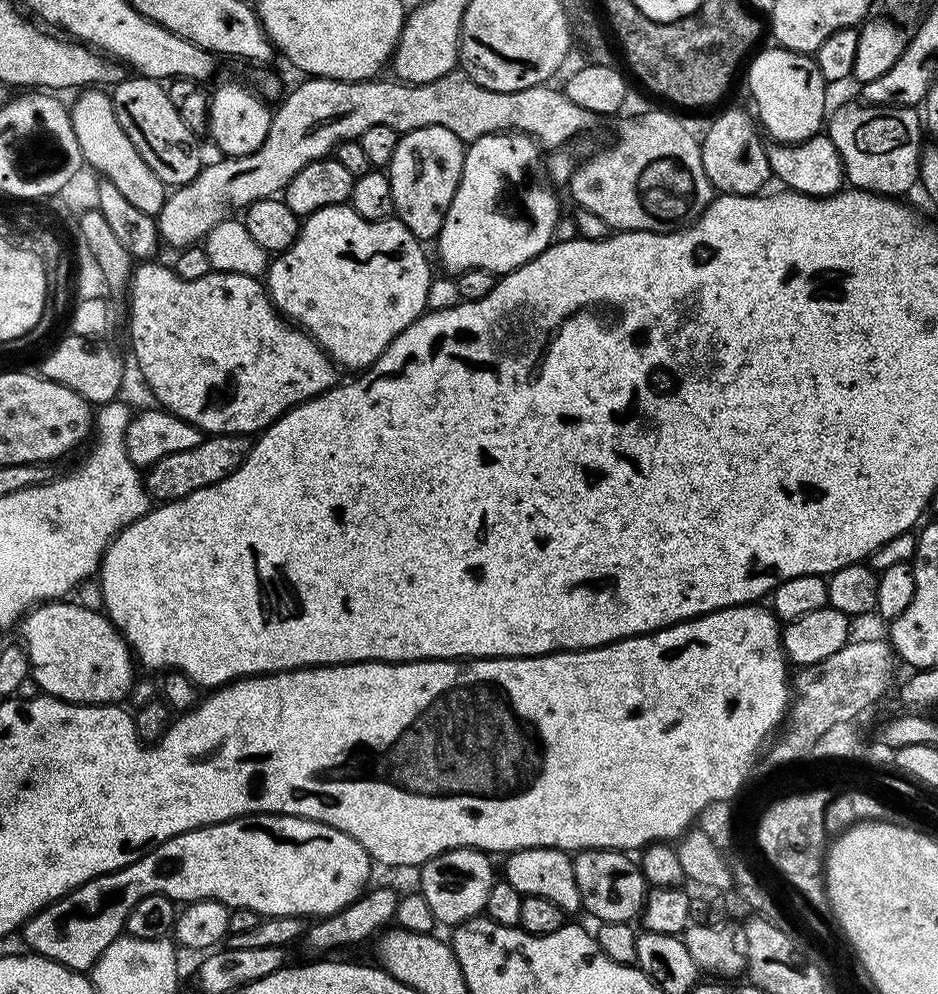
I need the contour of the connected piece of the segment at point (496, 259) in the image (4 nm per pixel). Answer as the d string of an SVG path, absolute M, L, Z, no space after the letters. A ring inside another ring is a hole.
M495 132L489 136L483 136L471 141L464 149L464 165L462 166L462 178L458 182L458 190L450 202L450 210L446 210L446 218L442 222L440 235L434 241L434 247L440 251L440 260L444 268L451 274L459 274L471 268L481 268L487 272L503 274L520 268L526 262L530 262L538 254L542 254L548 245L553 243L556 236L556 226L562 219L560 204L556 201L557 193L546 183L542 175L542 148L531 136L525 136L523 132Z

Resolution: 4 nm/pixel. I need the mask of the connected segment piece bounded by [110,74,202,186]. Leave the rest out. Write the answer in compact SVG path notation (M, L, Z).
M139 74L129 75L111 89L114 114L118 114L118 126L126 130L126 138L134 142L134 150L146 158L146 166L158 174L165 186L189 184L202 167L197 133L182 122L177 101L168 97L163 83Z

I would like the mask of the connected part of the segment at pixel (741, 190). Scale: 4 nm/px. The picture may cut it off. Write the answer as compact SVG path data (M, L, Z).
M728 108L708 129L700 140L702 170L710 178L713 189L725 196L755 196L763 193L768 180L773 179L765 141L760 141L757 121L751 111Z

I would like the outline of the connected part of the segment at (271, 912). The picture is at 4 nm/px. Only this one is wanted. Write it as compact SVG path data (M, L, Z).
M279 814L238 816L234 820L227 820L221 824L208 824L205 828L195 828L189 832L178 834L166 842L157 844L156 847L149 850L149 852L145 852L142 858L138 858L130 866L119 868L116 872L86 882L81 888L75 888L73 892L66 894L61 900L55 900L54 903L48 904L38 914L34 914L26 921L22 929L22 935L24 935L25 942L28 943L27 951L29 953L44 956L48 960L53 960L72 969L73 972L84 974L96 963L97 958L106 950L106 946L110 946L110 942L114 942L125 931L130 918L130 910L134 910L134 906L138 906L138 902L142 902L142 898L146 898L150 894L162 894L177 902L217 900L227 904L229 909L245 908L246 910L254 910L261 918L265 916L298 916L301 918L312 916L311 918L323 918L340 912L346 906L353 904L359 896L364 895L370 884L368 875L371 874L372 868L374 869L372 857L368 855L367 850L357 840L350 838L350 834L342 834L342 830L334 830L322 822L303 820L301 816L281 816Z

